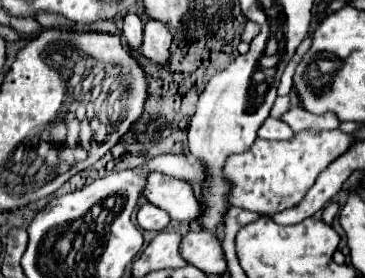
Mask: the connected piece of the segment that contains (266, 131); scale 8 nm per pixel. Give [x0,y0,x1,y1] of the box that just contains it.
[258,117,294,139]

